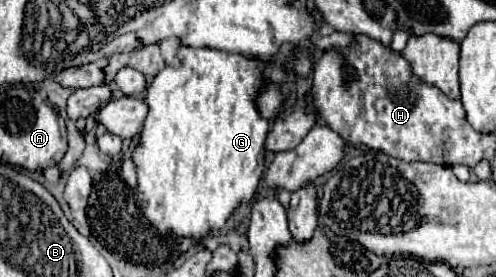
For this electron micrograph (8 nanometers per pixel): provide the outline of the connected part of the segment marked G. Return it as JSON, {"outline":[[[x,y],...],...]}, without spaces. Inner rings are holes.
{"outline":[[[180,44],[178,48],[178,58],[180,58],[180,66],[166,66],[164,70],[160,70],[156,74],[156,78],[152,80],[152,84],[146,90],[146,104],[150,108],[142,134],[140,134],[140,142],[134,150],[134,164],[138,170],[138,190],[140,194],[146,198],[148,206],[142,208],[144,216],[162,232],[168,234],[178,234],[178,236],[192,236],[192,238],[202,238],[208,232],[216,232],[224,226],[224,222],[232,216],[232,212],[242,204],[248,202],[260,182],[260,176],[264,172],[264,158],[266,158],[266,136],[270,132],[270,122],[266,118],[260,116],[258,106],[256,106],[256,98],[258,94],[266,88],[266,84],[270,82],[270,74],[274,70],[274,66],[270,62],[264,62],[260,58],[254,56],[242,56],[242,54],[230,54],[230,52],[222,52],[222,50],[212,50],[212,48],[190,48],[186,44]]]}

